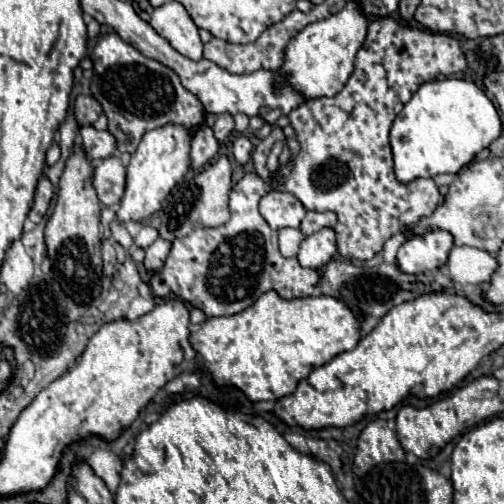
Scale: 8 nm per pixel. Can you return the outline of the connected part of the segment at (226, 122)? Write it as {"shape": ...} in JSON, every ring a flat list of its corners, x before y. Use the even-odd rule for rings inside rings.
{"shape":[[219,115,213,123,213,133,215,133,215,139,217,141,223,141,229,137,229,133,233,131,233,117,231,115]]}

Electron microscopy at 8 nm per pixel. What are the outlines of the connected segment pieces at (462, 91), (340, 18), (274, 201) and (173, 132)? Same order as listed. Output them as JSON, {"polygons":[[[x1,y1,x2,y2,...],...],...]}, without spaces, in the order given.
{"polygons":[[[465,79,431,81,419,87,391,125,391,149,395,175,399,183,411,183,419,177,439,173,459,173,481,149,489,147,501,135,501,119,475,83]],[[349,1,339,13,301,29,285,47,283,65,277,69,279,79,275,83,275,91,279,91,283,85,289,85,303,99,335,97,335,93,339,93,353,73,353,59,365,41,367,25,367,17,361,13,359,5]],[[269,191,267,195,263,195,259,211,263,219,269,223,269,227,275,231,283,227,299,227,301,219,307,213,307,209,301,205,299,199,281,191]],[[165,125,161,129,155,129,143,135,127,167,127,185,117,211,119,223,123,225,141,223,149,219,161,207,161,201,169,195,169,191,177,185,177,181,181,181,183,175,189,171,191,139,193,139,193,133,189,133,187,129,179,125]]]}

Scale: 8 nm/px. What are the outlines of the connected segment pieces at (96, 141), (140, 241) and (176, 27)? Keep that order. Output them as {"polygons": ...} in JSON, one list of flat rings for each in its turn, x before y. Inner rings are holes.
{"polygons":[[[79,127,81,147,89,161,101,161,115,153,115,137,109,131,97,131,95,127]],[[143,227,141,231,139,231,139,235,135,237,135,245,137,247,141,247,141,249,147,249,155,239,159,237,159,233,157,233,157,229,153,229,153,227]],[[167,3,153,11,149,25,169,41,169,45,191,61,203,59,199,29,181,3]]]}

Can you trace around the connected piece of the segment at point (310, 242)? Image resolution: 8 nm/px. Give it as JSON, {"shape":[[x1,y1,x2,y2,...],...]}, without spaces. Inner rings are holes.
{"shape":[[325,227,309,237,305,237,305,241,299,247,299,263,303,267,309,269,321,269,323,265,327,265,327,261,331,261,337,255,335,249,335,233,333,229]]}

